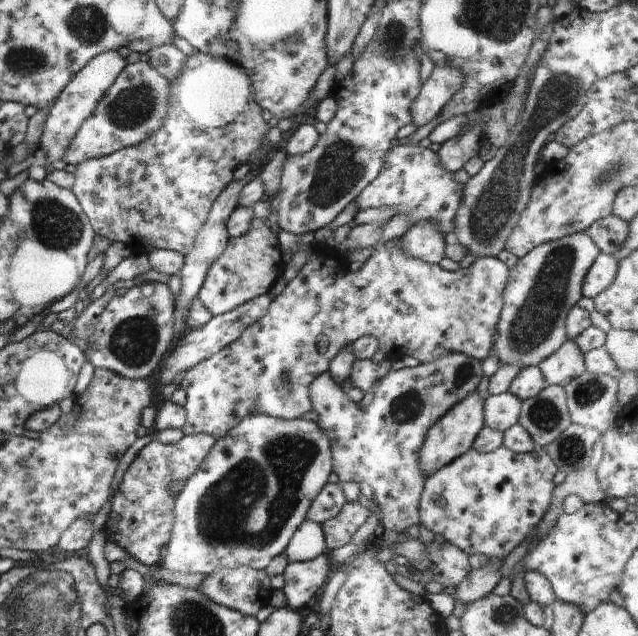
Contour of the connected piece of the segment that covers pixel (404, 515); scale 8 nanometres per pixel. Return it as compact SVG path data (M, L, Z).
M456 352L443 358L437 359L435 362L430 362L429 364L419 364L417 367L413 368L404 368L399 369L399 371L393 371L393 373L388 373L386 376L381 378L378 382L375 392L375 397L373 401L371 401L370 405L363 407L361 404L355 404L350 400L347 393L343 392L341 389L341 385L335 382L327 371L325 374L319 375L309 387L310 390L310 399L313 405L312 410L317 412L319 415L319 421L317 425L325 431L325 435L327 435L327 439L329 439L329 447L331 447L331 455L332 455L332 471L337 474L339 477L340 483L349 483L355 482L360 485L360 483L367 483L371 489L373 490L375 503L381 510L379 520L380 527L387 528L389 532L403 533L405 530L408 530L412 526L417 526L420 524L420 500L422 491L424 489L425 484L425 475L423 475L423 471L421 471L421 463L419 463L419 455L421 455L421 447L423 447L423 443L425 443L425 437L427 435L427 431L441 418L445 413L449 412L449 409L452 409L456 404L459 404L461 401L464 401L471 393L477 390L478 385L482 381L483 371L482 371L482 363L477 359L472 359L467 355L461 354L460 352Z

